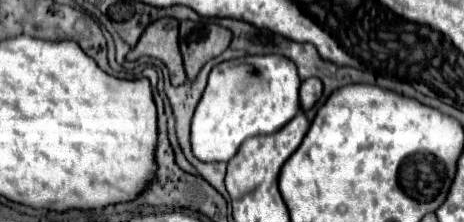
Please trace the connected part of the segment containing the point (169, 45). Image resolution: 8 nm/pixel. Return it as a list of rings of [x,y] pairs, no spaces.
[[[164,17],[150,23],[144,29],[136,47],[126,55],[126,59],[136,61],[142,55],[164,61],[164,65],[170,71],[172,85],[182,85],[186,81],[186,73],[184,73],[182,57],[178,49],[178,21],[174,17]]]

